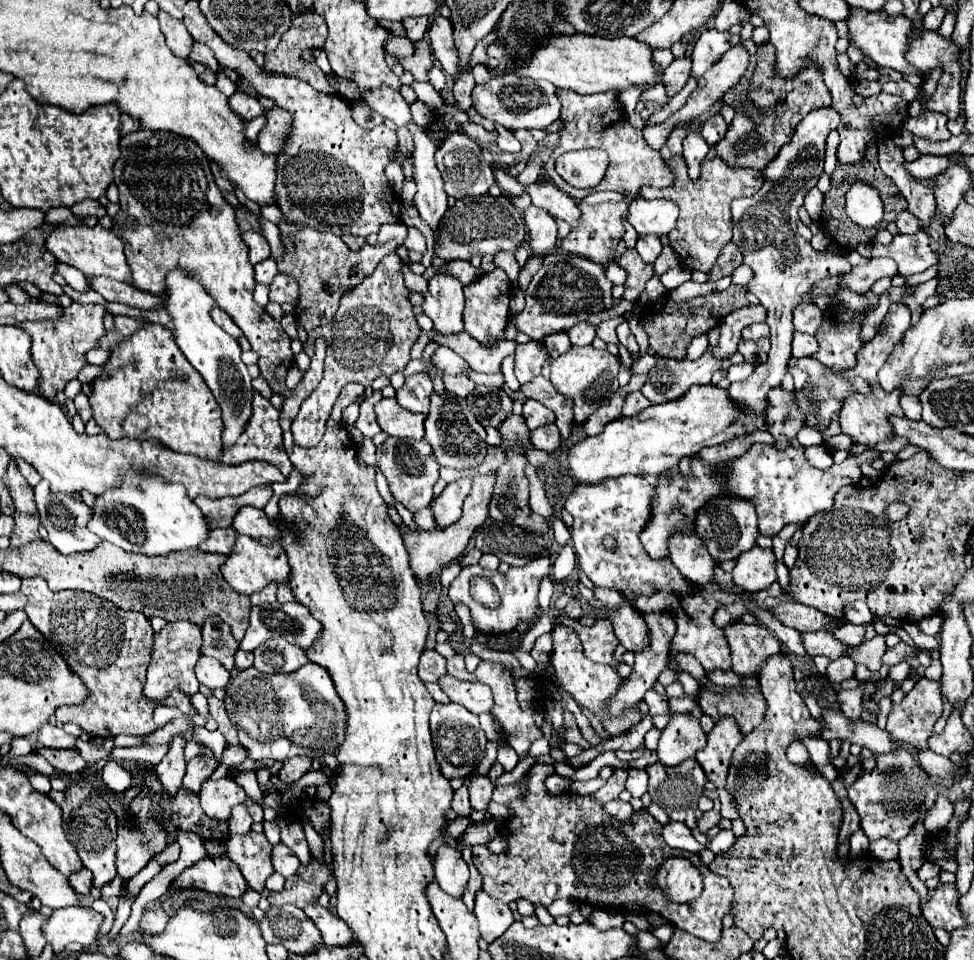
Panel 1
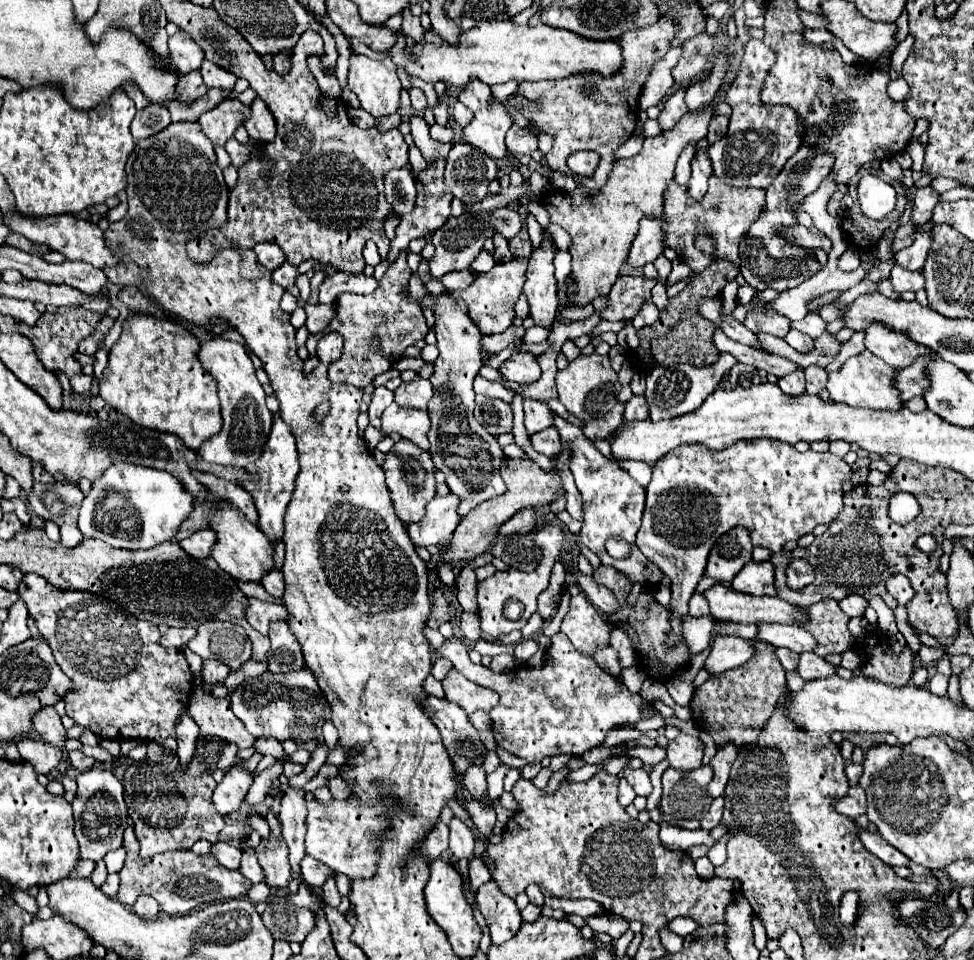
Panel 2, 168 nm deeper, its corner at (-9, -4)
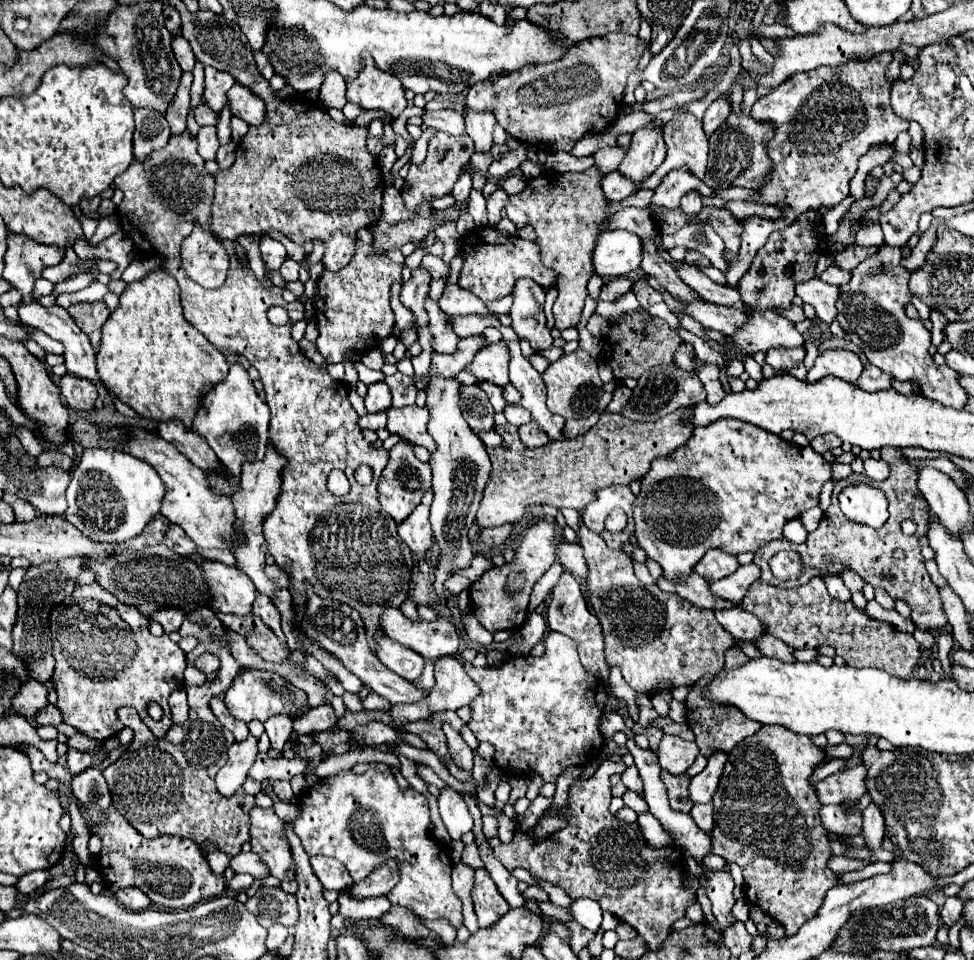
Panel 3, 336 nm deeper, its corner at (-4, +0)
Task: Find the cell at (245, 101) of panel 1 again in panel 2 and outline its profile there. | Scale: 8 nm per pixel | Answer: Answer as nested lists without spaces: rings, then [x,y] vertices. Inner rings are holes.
[[[225,99],[213,109],[205,111],[199,117],[199,125],[203,133],[213,141],[213,145],[225,145],[227,139],[233,137],[235,129],[241,125],[241,119],[249,113],[249,107],[239,99]]]

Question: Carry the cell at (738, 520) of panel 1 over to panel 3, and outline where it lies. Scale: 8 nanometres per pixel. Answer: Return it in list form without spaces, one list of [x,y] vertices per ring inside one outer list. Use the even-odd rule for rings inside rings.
[[[708,549],[708,553],[700,559],[700,563],[696,563],[694,571],[712,583],[726,575],[732,575],[738,567],[740,565],[736,555],[726,553],[722,549]]]

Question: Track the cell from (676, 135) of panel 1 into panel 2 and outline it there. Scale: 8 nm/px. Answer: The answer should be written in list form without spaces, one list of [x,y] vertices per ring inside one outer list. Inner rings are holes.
[[[687,147],[679,161],[677,161],[677,167],[675,167],[675,181],[681,185],[681,187],[687,187],[689,185],[689,177],[691,177],[691,159],[693,159],[693,147]]]

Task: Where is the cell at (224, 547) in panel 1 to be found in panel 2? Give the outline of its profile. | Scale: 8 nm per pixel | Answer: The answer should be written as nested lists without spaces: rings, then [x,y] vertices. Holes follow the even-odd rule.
[[[211,529],[195,531],[191,537],[183,539],[179,545],[195,559],[205,559],[211,555],[211,545],[215,543],[215,535]]]

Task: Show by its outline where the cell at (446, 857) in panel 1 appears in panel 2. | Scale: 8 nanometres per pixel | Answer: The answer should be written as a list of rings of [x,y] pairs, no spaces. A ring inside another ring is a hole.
[[[453,815],[453,819],[449,821],[449,829],[451,829],[451,837],[449,837],[449,847],[453,851],[453,855],[457,859],[471,859],[473,857],[473,833],[471,827],[461,821],[457,815]]]

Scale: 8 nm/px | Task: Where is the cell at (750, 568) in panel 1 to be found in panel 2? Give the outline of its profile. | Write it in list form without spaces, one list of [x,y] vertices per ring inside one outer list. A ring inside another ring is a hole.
[[[749,561],[729,583],[733,591],[747,593],[747,595],[775,595],[773,585],[773,571],[775,567],[769,561]]]

